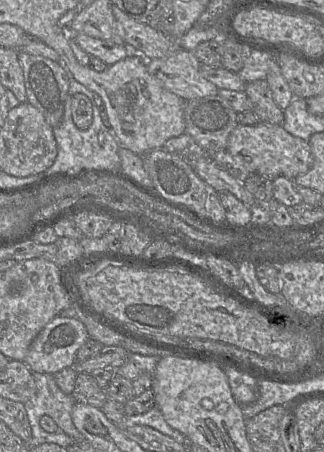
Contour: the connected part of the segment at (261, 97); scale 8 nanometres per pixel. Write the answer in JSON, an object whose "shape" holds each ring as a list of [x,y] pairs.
{"shape":[[[266,80],[247,83],[244,92],[251,103],[251,110],[259,122],[282,125],[284,110],[274,101],[272,91]]]}

